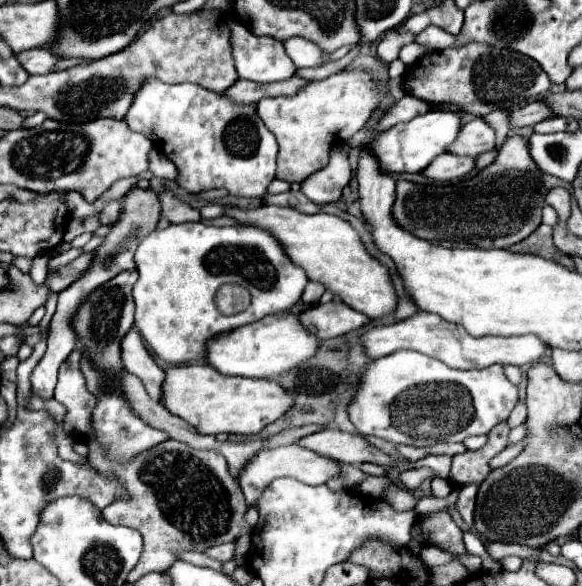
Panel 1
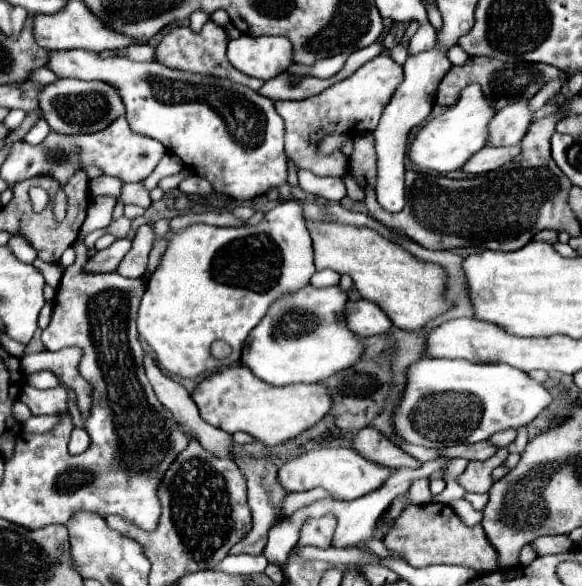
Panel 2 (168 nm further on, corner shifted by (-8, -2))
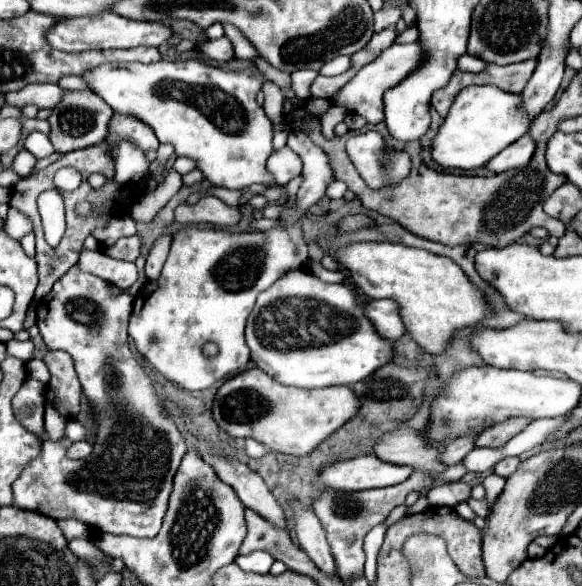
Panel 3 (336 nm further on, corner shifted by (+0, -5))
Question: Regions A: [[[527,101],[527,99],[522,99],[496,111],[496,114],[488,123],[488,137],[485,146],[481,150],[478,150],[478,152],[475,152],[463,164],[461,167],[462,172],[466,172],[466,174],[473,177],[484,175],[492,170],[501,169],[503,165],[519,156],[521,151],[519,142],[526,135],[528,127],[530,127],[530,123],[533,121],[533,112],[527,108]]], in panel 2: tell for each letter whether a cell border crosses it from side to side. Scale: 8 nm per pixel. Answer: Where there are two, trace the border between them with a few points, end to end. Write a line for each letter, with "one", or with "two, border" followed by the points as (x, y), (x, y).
A: two, border (485, 145), (502, 145), (518, 145)

